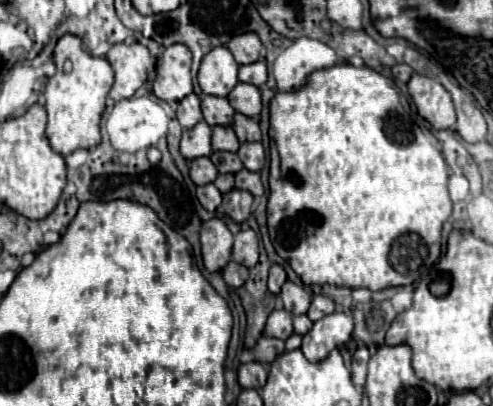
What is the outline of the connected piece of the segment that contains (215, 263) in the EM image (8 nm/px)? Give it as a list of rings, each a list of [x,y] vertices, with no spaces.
[[[212,218],[202,224],[200,244],[202,244],[204,268],[208,272],[218,272],[228,264],[230,248],[232,248],[232,234],[220,218]]]

